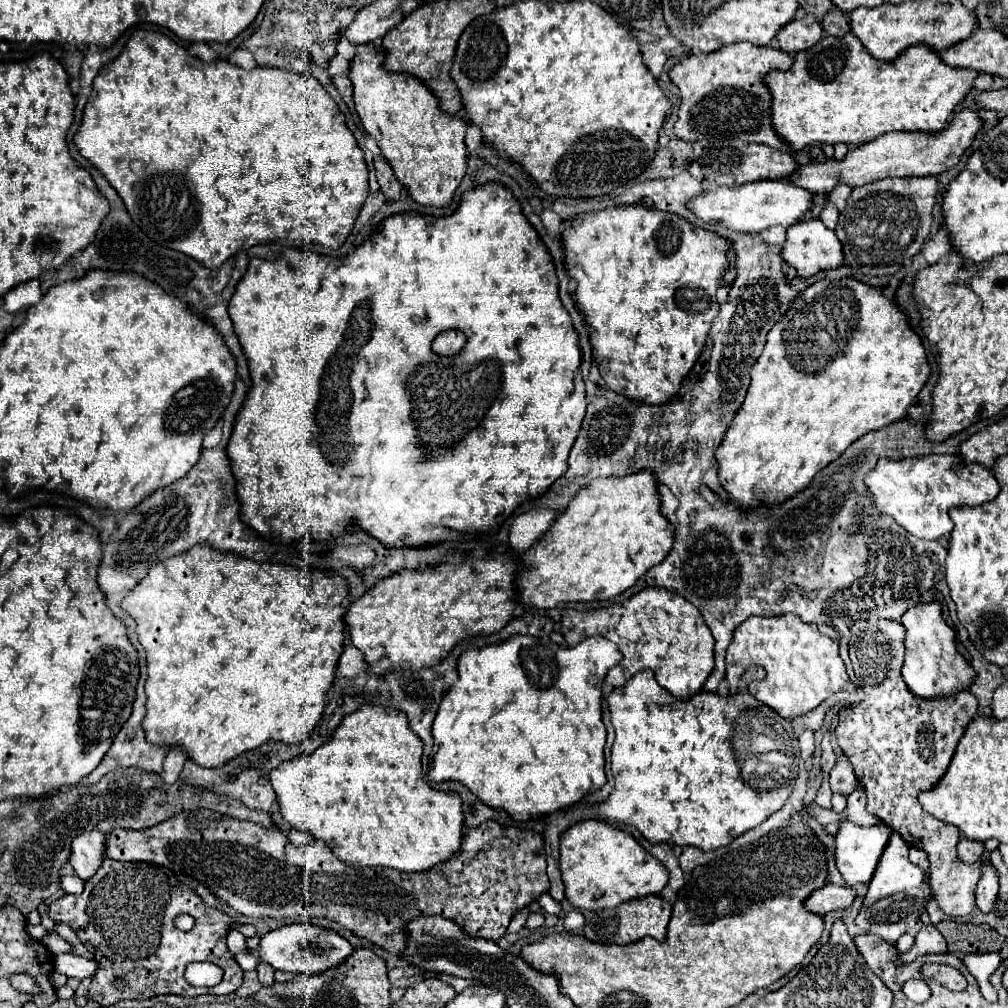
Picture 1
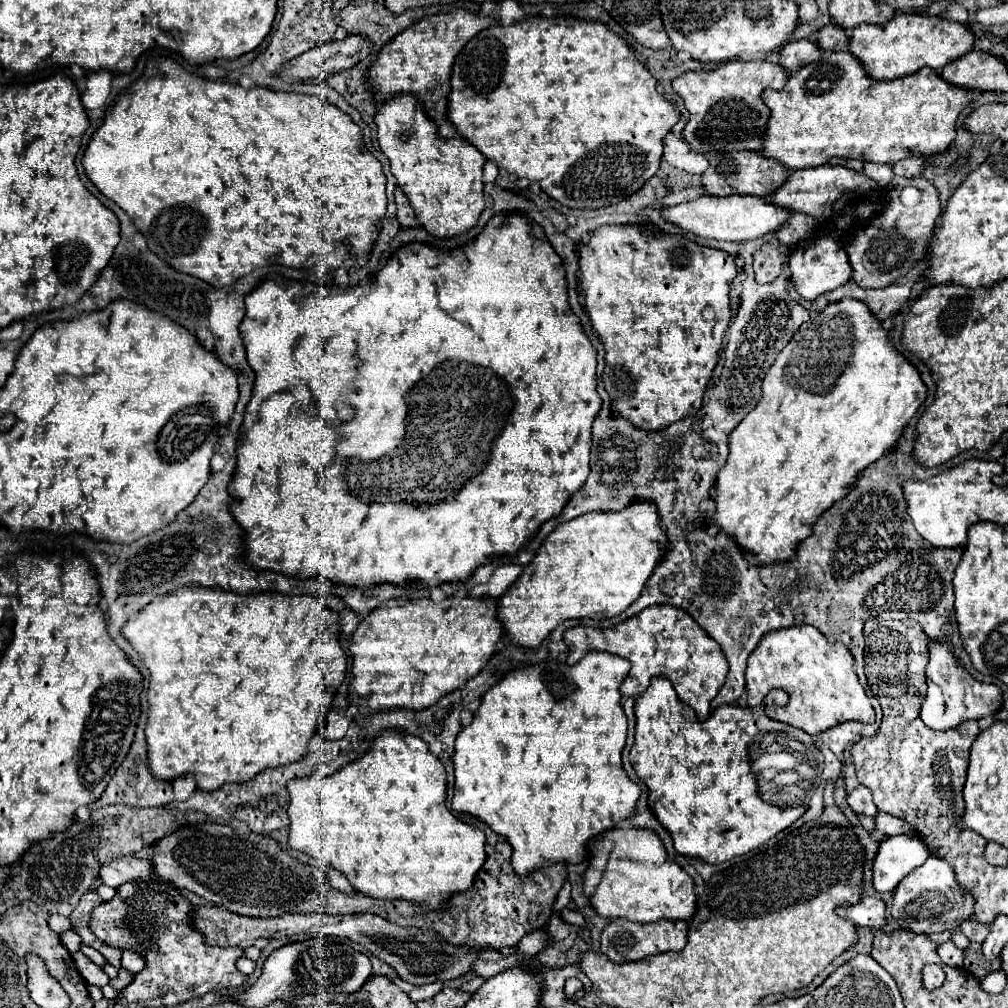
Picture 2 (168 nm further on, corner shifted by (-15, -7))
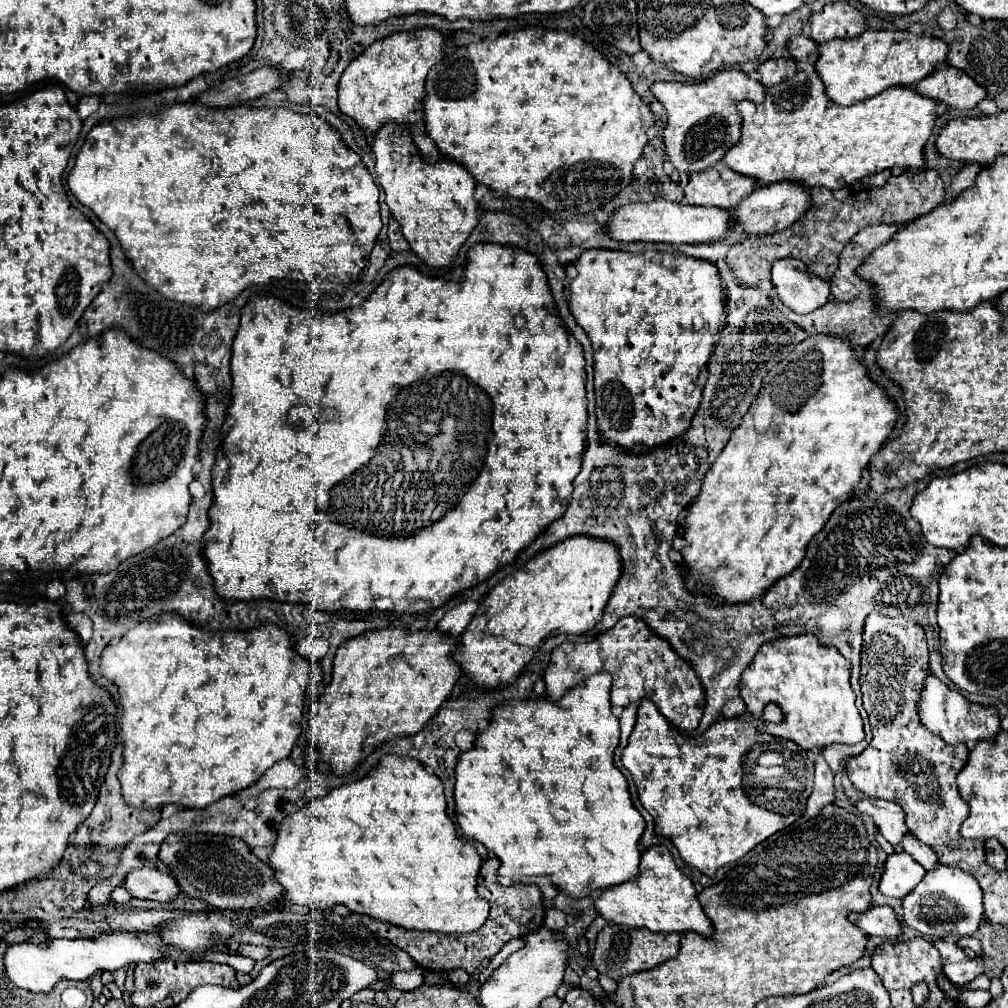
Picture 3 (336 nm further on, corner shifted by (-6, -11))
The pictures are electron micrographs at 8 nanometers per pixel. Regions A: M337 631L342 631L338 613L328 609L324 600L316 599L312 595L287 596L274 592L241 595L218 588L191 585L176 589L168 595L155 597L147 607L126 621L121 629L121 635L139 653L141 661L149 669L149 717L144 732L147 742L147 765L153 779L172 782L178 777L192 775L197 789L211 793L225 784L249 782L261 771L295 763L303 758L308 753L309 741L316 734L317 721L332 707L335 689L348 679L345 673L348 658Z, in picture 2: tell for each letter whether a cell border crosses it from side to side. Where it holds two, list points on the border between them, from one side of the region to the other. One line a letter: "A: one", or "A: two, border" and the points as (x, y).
A: one

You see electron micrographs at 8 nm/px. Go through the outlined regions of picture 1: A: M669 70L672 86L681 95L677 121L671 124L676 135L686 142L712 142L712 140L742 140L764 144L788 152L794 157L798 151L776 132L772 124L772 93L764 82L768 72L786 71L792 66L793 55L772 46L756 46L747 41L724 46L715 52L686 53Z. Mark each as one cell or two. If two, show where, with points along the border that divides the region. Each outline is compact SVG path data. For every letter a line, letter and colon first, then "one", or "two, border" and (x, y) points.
A: one

